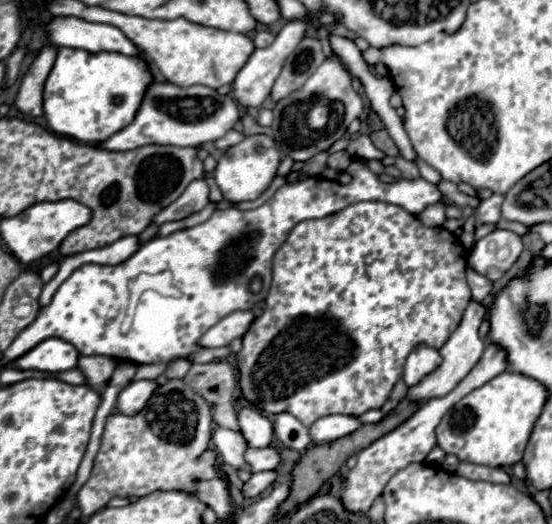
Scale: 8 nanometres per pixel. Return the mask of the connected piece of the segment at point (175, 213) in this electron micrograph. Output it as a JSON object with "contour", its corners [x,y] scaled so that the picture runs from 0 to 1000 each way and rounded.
{"contour":[[[350,344],[339,363],[328,370],[324,382],[317,382],[317,389],[306,389],[303,397],[295,397],[295,405],[288,405],[277,416],[277,427],[292,431],[295,424],[306,420],[328,420],[346,412],[350,405],[368,401],[379,389],[379,351],[371,344]]]}

